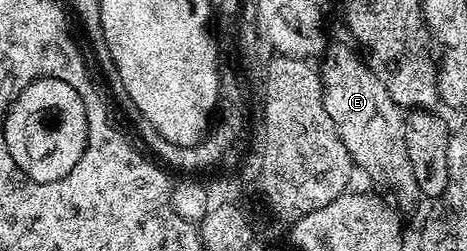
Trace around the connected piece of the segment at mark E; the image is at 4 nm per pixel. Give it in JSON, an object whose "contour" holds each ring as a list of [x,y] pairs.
{"contour":[[[332,45],[324,50],[319,61],[323,107],[327,107],[327,115],[331,115],[331,123],[335,123],[335,131],[339,131],[339,139],[343,139],[343,147],[347,147],[354,166],[371,180],[386,185],[403,204],[409,205],[418,200],[419,194],[407,155],[402,106],[387,95],[387,87],[379,83],[360,56],[357,58],[345,45]]]}

